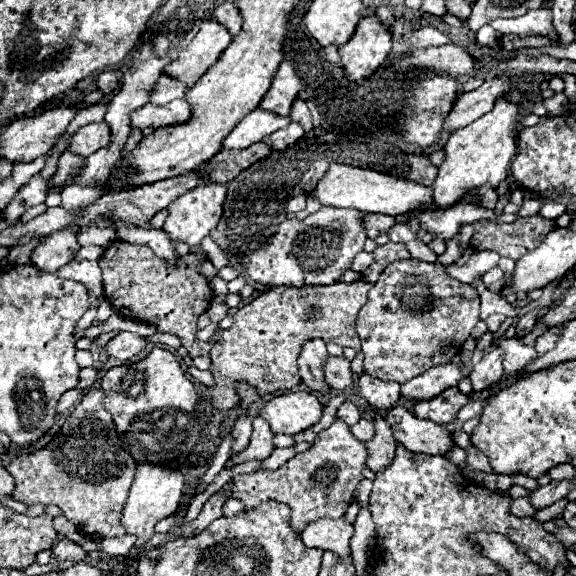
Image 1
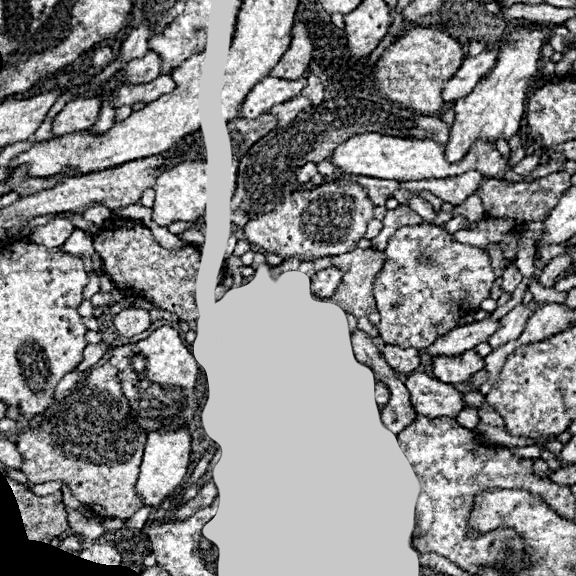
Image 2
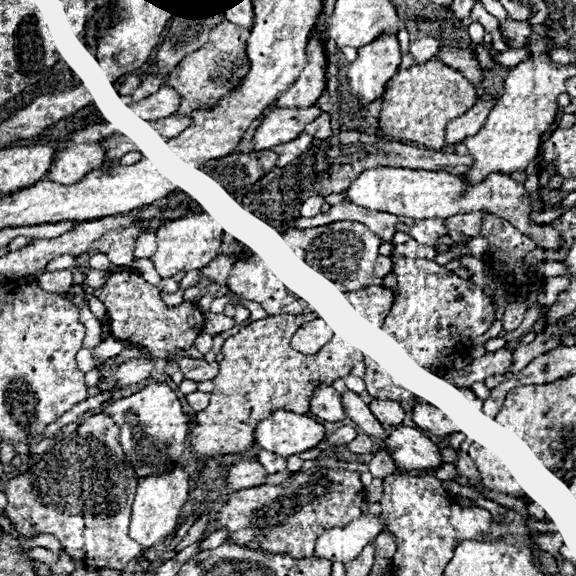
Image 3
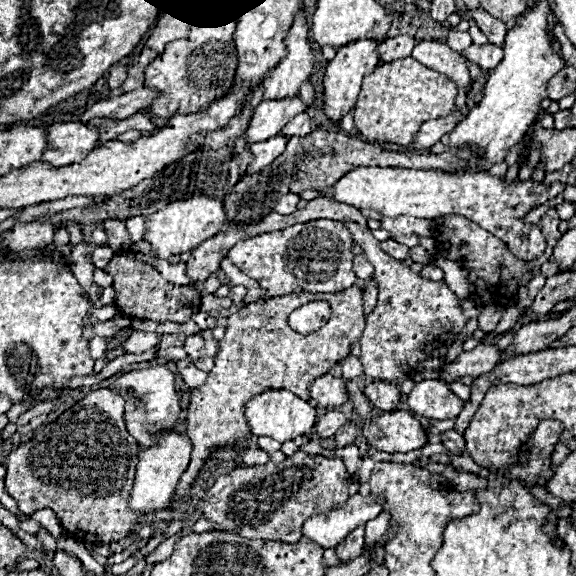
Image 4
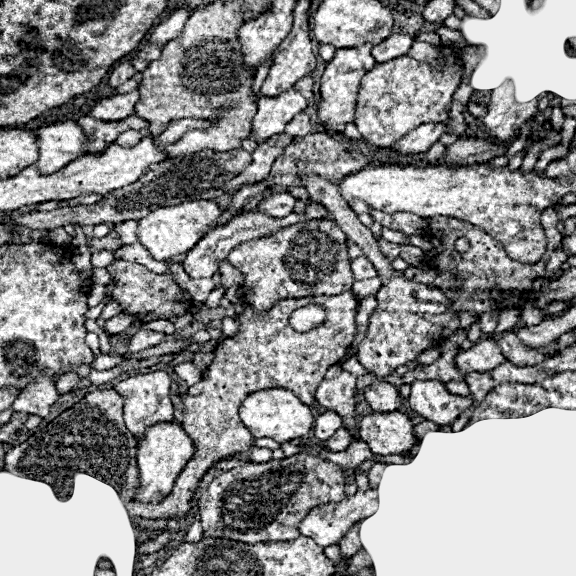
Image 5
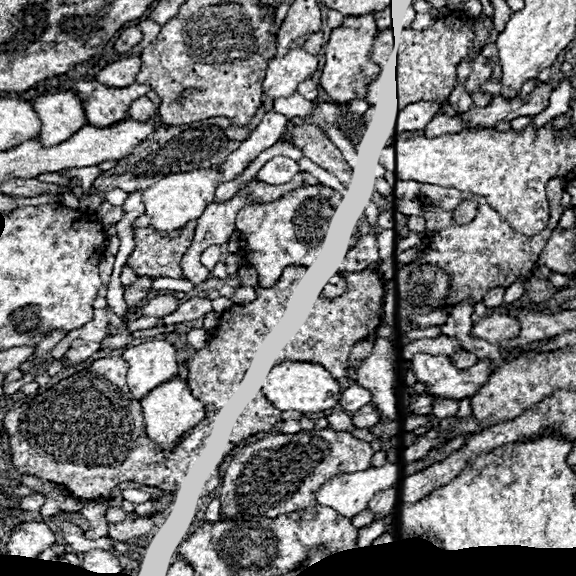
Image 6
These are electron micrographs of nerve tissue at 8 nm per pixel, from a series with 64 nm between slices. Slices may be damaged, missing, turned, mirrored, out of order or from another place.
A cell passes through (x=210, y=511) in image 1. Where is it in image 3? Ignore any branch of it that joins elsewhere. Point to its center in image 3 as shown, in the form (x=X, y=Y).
(x=166, y=572)

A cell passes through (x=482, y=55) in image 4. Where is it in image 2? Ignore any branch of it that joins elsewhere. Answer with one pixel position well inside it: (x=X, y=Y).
(x=544, y=14)

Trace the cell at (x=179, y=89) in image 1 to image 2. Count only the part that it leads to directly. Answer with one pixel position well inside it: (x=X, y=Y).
(x=145, y=70)

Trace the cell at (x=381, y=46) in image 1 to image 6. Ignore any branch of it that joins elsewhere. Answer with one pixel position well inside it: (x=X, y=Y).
(x=347, y=72)

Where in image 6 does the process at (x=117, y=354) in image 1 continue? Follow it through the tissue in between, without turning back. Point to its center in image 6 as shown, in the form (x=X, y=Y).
(x=159, y=307)

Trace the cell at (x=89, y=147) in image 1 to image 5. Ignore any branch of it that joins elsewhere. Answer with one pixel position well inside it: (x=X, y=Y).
(x=63, y=143)

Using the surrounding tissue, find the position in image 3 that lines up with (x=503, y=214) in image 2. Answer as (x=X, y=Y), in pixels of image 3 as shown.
(x=512, y=251)

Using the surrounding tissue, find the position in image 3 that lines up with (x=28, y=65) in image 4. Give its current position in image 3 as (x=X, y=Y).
(x=29, y=86)

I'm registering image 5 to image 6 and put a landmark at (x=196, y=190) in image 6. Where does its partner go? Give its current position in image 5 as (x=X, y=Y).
(x=184, y=223)

